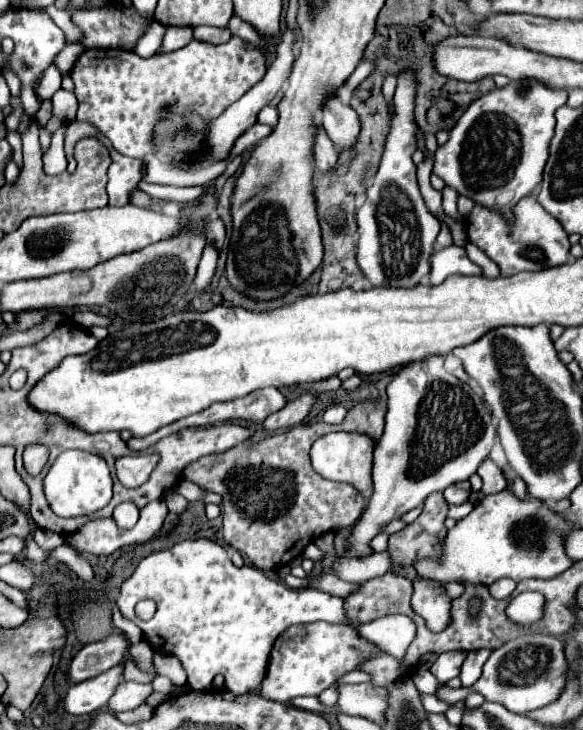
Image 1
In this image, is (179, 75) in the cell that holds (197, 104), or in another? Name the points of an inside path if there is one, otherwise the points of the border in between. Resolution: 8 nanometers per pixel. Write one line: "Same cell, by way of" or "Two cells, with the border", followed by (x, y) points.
Same cell, by way of (192, 87)

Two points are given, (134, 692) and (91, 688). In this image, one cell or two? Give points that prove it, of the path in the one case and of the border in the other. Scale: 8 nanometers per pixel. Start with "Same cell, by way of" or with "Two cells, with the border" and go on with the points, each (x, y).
Two cells, with the border (106, 709), (108, 701), (112, 698), (112, 695), (114, 695), (116, 689), (120, 686), (120, 683), (124, 679)

